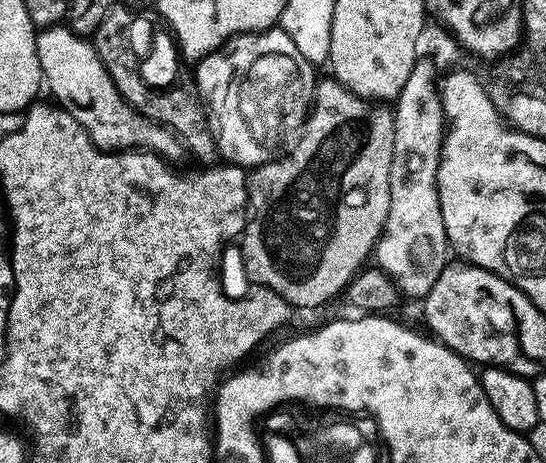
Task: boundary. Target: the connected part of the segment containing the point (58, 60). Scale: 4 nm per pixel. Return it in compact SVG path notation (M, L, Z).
M63 25L50 26L44 29L41 29L36 36L36 51L38 52L38 64L40 65L40 73L42 75L43 85L46 87L46 90L49 90L53 94L55 101L61 106L66 112L70 112L74 116L74 120L78 120L78 124L82 124L82 128L90 136L90 140L95 144L97 150L103 150L105 152L128 152L133 148L143 148L145 151L151 152L153 154L160 155L161 158L165 160L173 160L179 154L182 154L182 143L167 126L161 126L159 122L151 122L146 116L142 116L131 104L126 101L125 98L118 92L118 88L114 88L114 80L110 80L110 76L106 72L106 68L100 62L100 51L96 49L95 45L91 41L85 40L83 37L80 37L74 31L69 28L65 28Z

